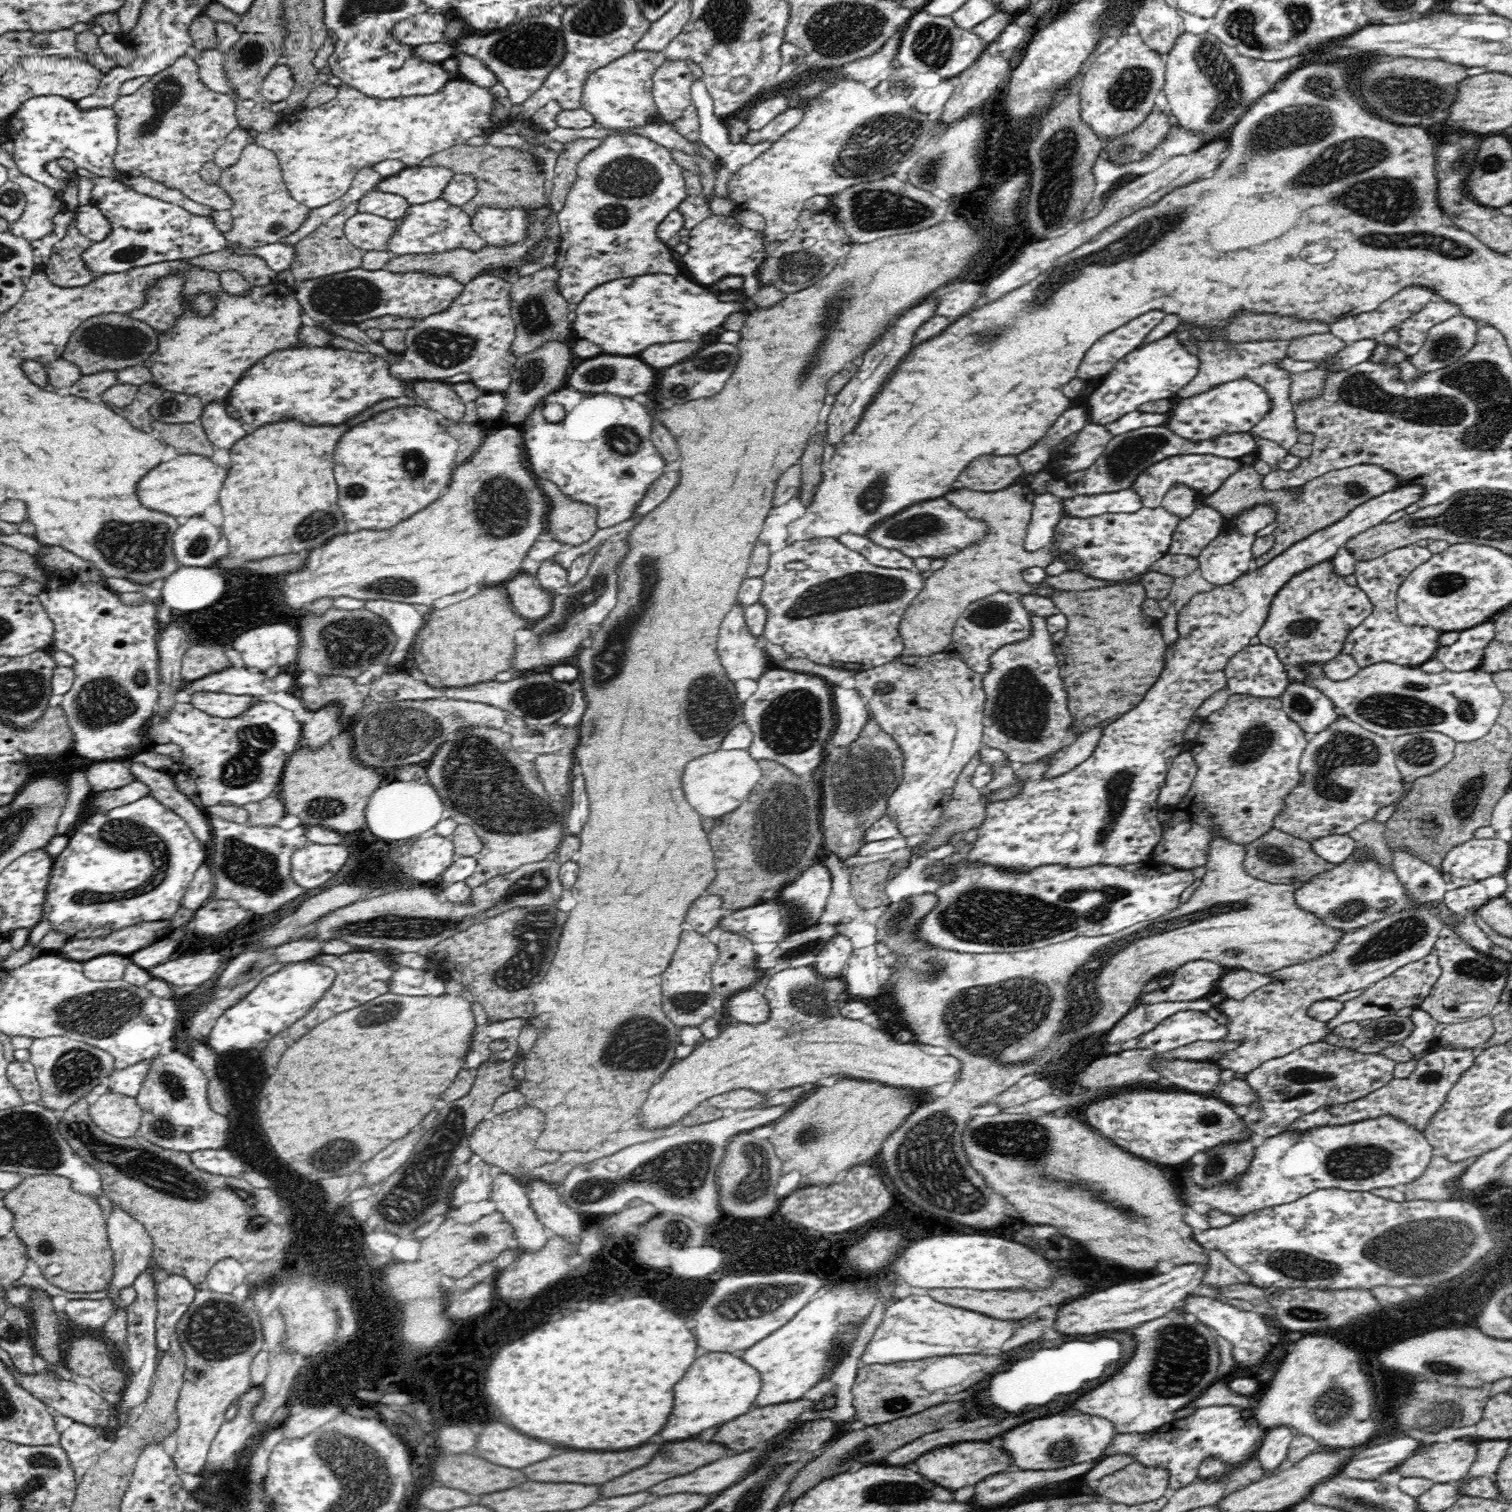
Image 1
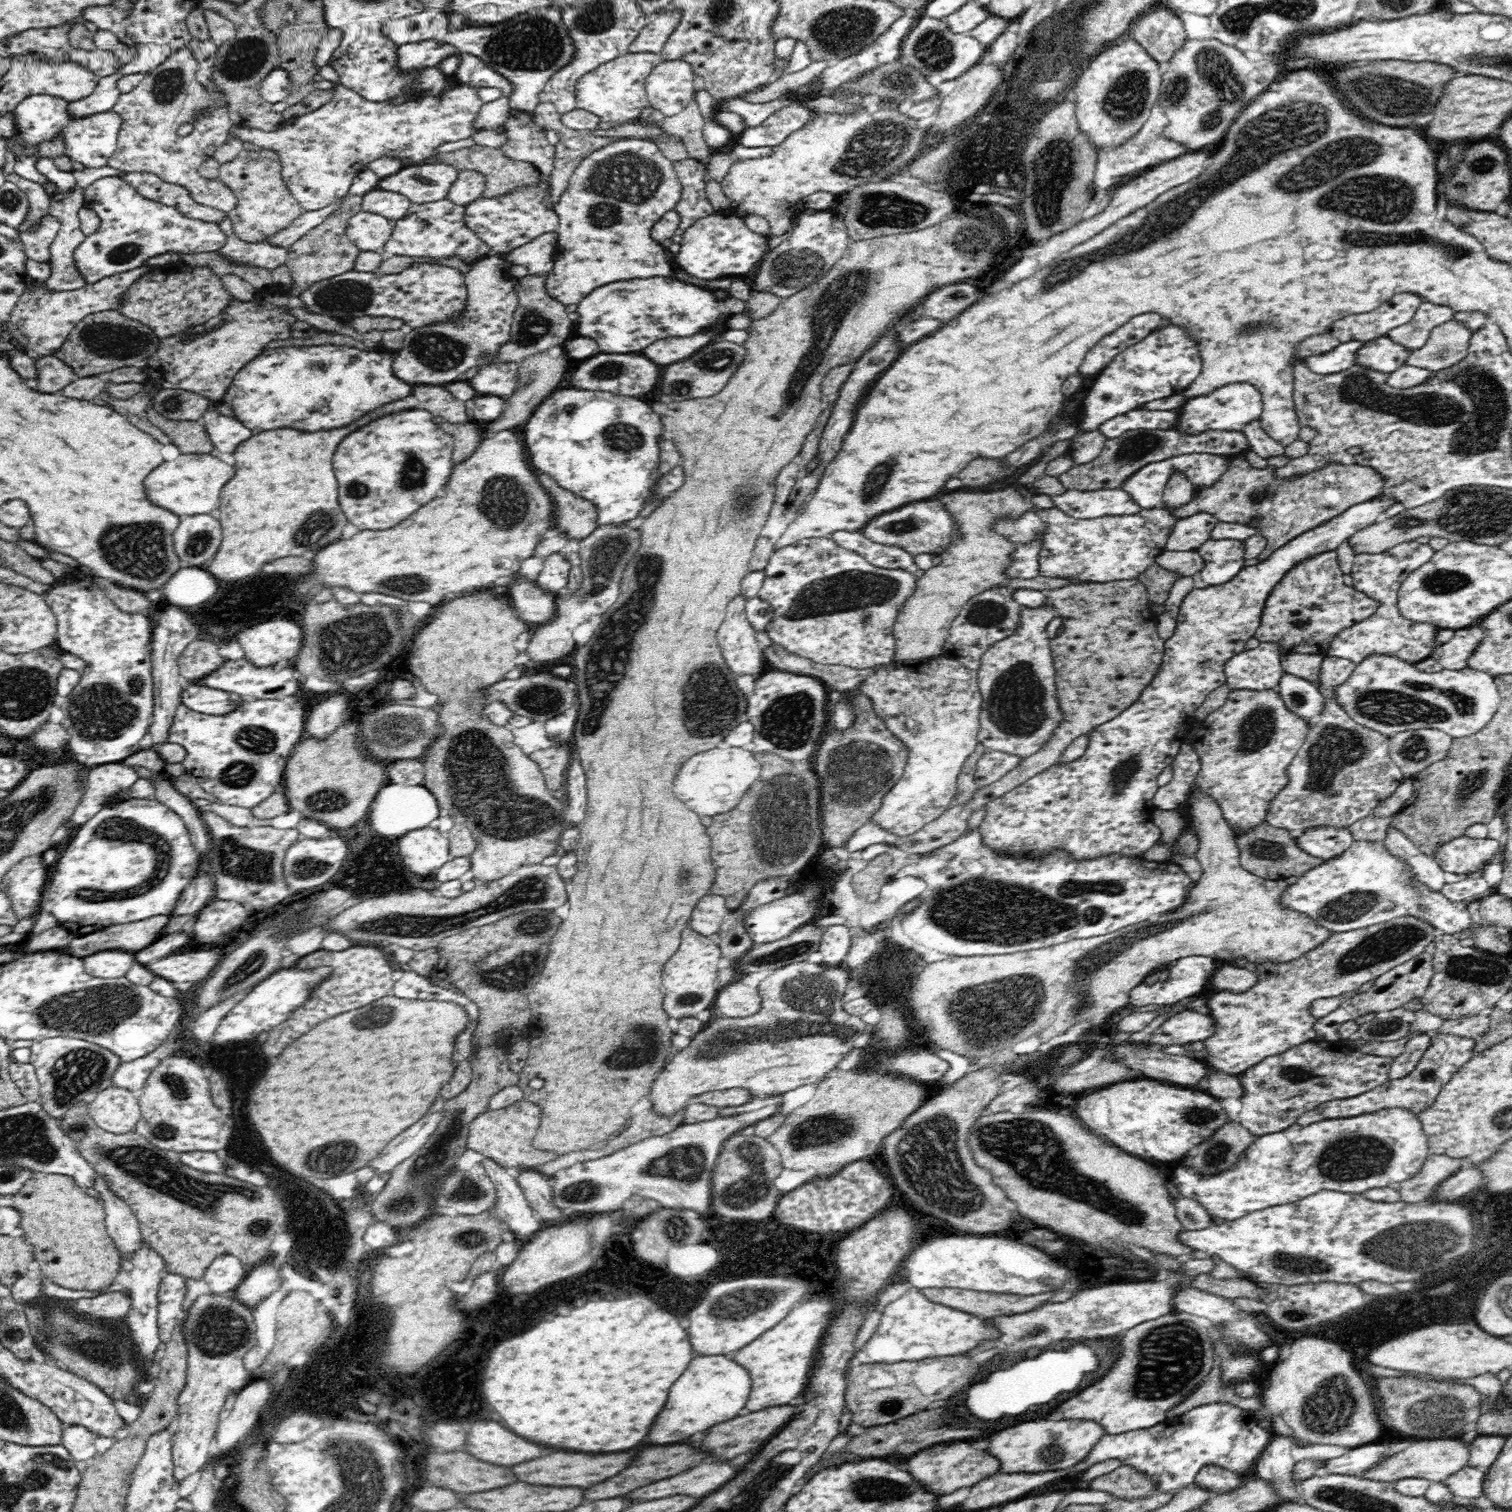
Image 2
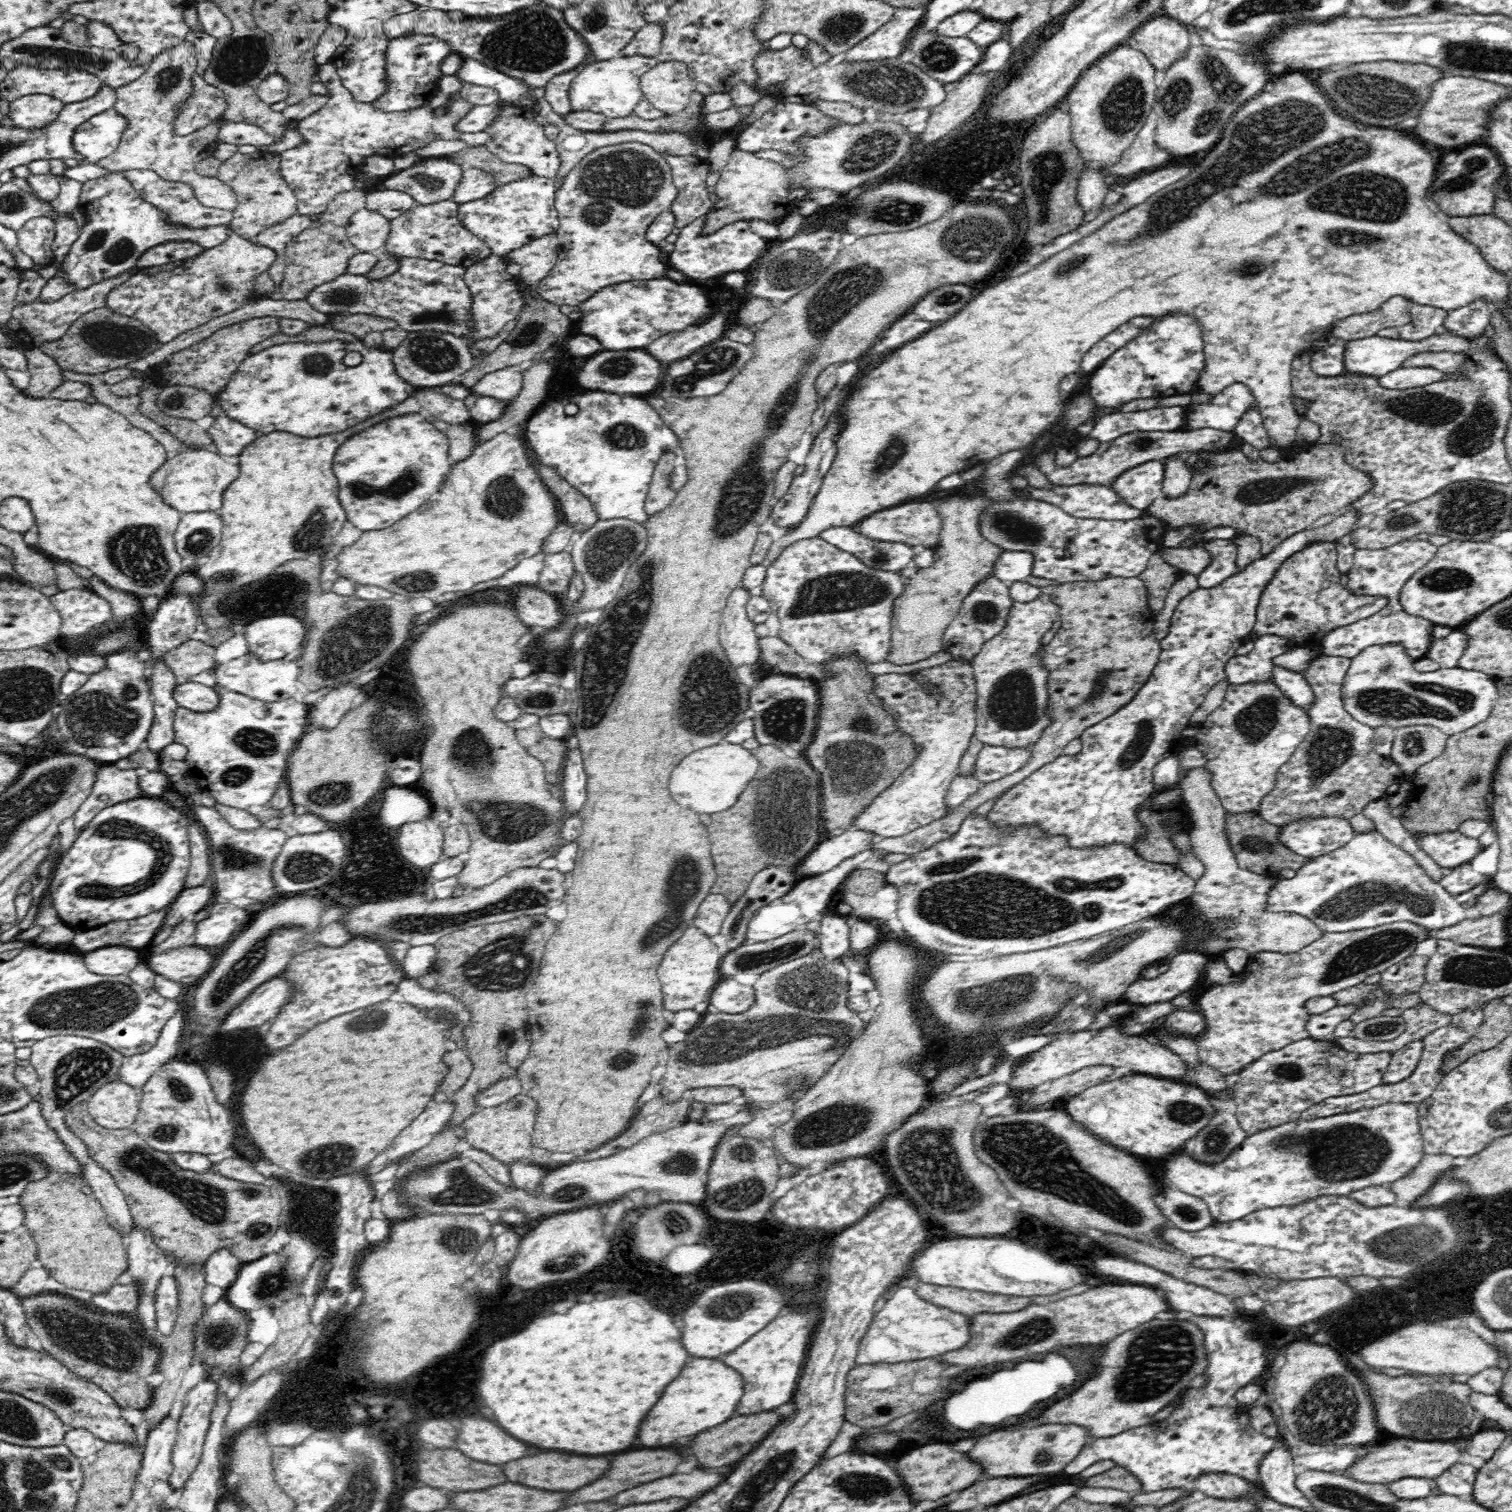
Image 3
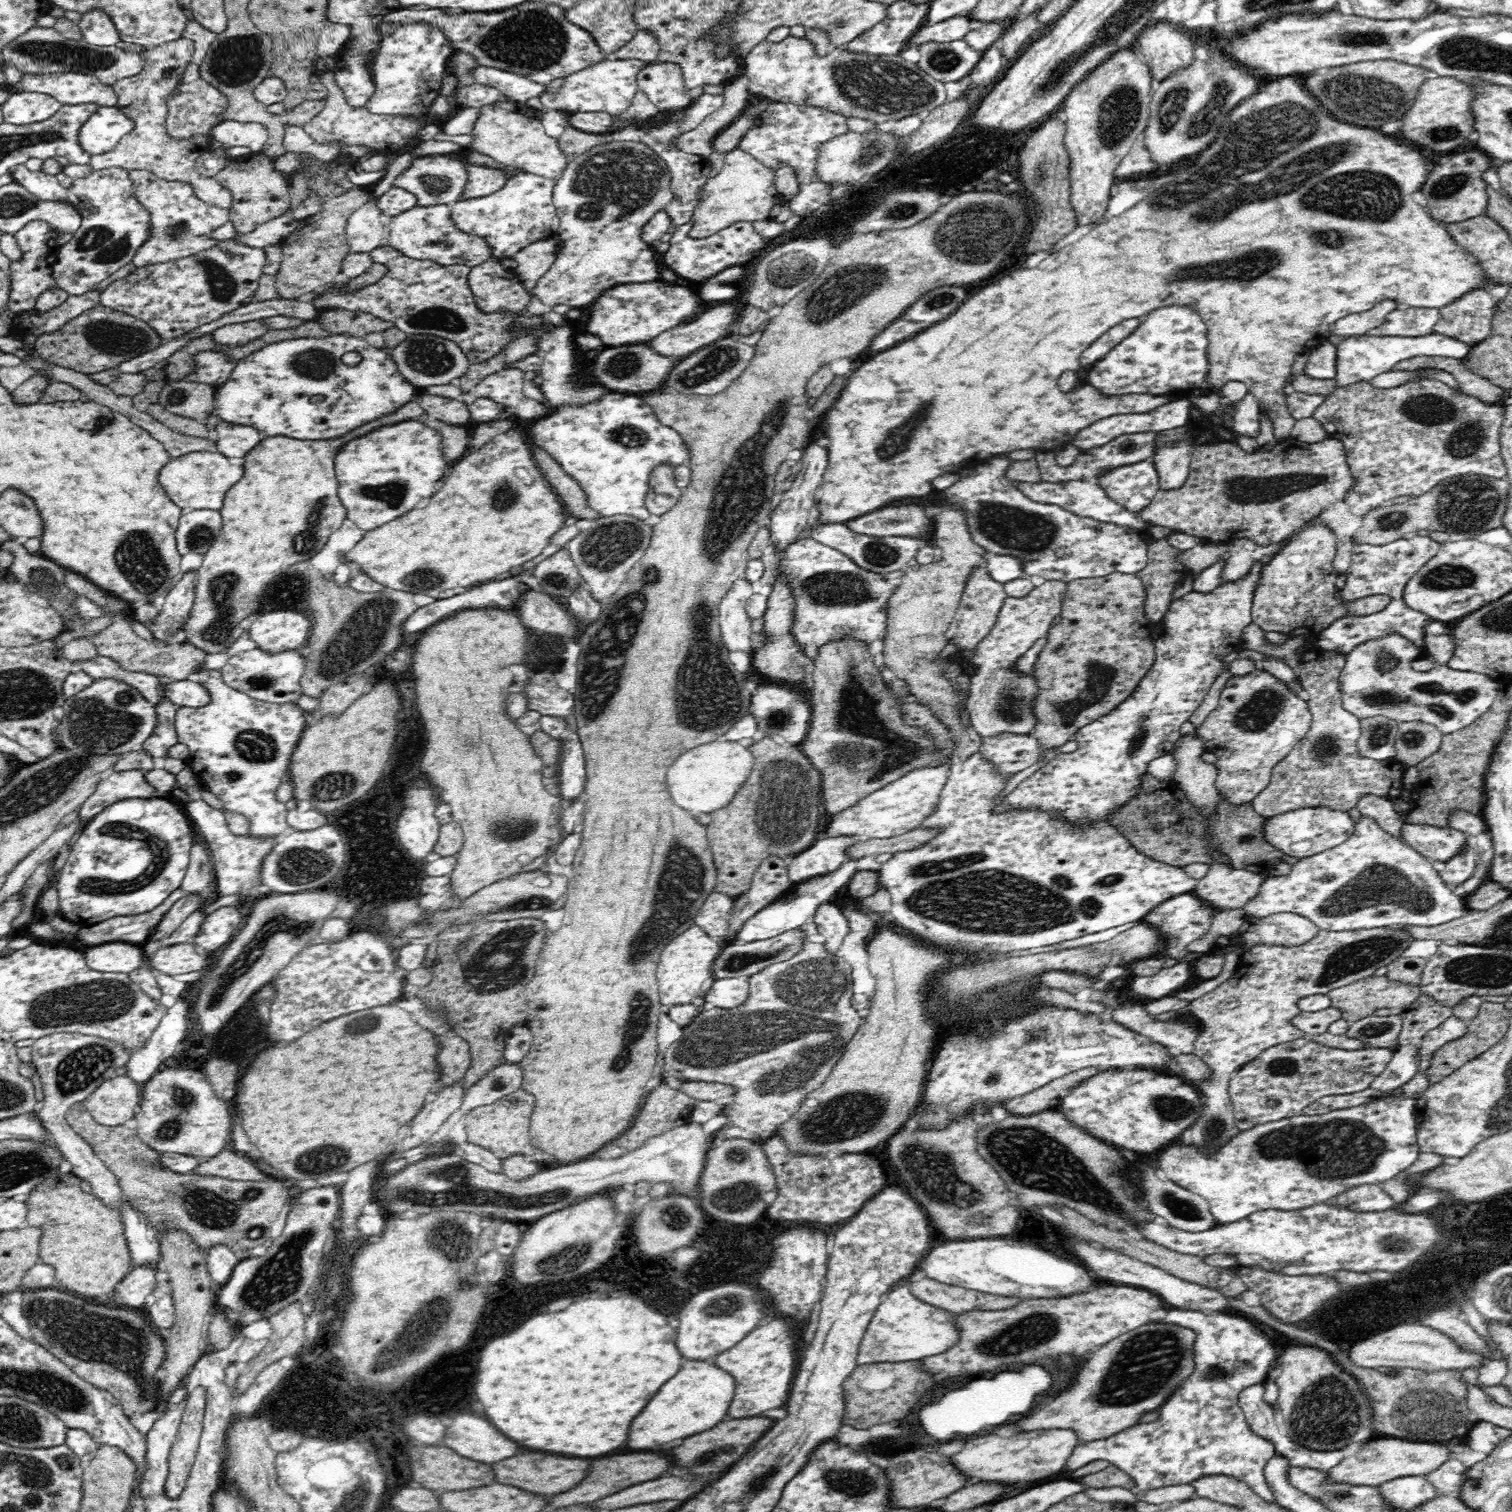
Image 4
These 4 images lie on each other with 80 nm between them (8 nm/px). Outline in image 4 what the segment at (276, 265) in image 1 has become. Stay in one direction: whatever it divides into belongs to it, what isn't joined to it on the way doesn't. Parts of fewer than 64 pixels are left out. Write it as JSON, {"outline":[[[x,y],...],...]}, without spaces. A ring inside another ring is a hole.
{"outline":[[[235,237],[220,241],[216,246],[193,255],[164,264],[136,267],[128,276],[112,282],[101,292],[101,304],[148,323],[163,342],[184,335],[194,330],[194,327],[198,328],[218,320],[223,314],[254,300],[258,280],[263,273],[264,265],[268,264],[264,249],[249,247]]]}

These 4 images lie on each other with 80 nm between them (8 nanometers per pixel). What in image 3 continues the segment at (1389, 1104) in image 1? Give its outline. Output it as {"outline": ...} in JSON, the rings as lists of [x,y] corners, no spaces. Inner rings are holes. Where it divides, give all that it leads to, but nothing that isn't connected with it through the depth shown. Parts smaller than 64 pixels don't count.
{"outline":[[[1446,1025],[1434,1030],[1423,1038],[1424,1048],[1421,1054],[1420,1062],[1417,1064],[1416,1070],[1408,1076],[1408,1079],[1402,1080],[1395,1084],[1380,1084],[1375,1088],[1358,1094],[1337,1096],[1327,1098],[1322,1102],[1313,1104],[1310,1108],[1301,1112],[1300,1119],[1311,1121],[1315,1118],[1326,1118],[1327,1116],[1334,1116],[1340,1113],[1359,1111],[1360,1109],[1374,1108],[1381,1104],[1388,1103],[1414,1103],[1418,1106],[1423,1103],[1434,1090],[1438,1088],[1438,1084],[1444,1080],[1443,1076],[1446,1074],[1445,1070],[1442,1070],[1445,1060],[1464,1044],[1469,1043],[1471,1036],[1468,1036],[1468,1032],[1464,1032],[1464,1029],[1454,1027],[1454,1025]]]}

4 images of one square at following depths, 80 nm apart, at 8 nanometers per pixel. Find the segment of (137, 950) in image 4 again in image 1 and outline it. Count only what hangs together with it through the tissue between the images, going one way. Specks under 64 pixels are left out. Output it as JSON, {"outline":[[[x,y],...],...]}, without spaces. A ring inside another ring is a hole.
{"outline":[[[104,954],[83,963],[83,974],[93,982],[116,982],[123,978],[126,966],[131,964],[128,955]]]}

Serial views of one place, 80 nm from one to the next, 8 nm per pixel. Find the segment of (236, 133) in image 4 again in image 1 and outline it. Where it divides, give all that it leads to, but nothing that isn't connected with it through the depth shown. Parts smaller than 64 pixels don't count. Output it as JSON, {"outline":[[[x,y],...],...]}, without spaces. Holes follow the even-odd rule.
{"outline":[[[461,78],[446,82],[434,94],[388,99],[370,98],[352,86],[342,84],[332,100],[314,108],[288,111],[277,126],[265,133],[258,133],[255,143],[275,152],[283,181],[292,198],[307,208],[320,208],[341,197],[350,188],[356,173],[363,168],[373,167],[388,159],[401,160],[408,167],[416,167],[435,152],[465,143],[472,136],[500,131],[503,124],[496,119],[494,101],[496,98],[491,88]]]}

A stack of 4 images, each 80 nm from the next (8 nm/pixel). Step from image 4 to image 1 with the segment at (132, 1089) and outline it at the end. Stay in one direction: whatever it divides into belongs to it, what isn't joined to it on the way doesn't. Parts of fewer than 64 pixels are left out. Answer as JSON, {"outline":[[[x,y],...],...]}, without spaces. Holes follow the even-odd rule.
{"outline":[[[110,1092],[89,1105],[91,1119],[104,1132],[118,1138],[132,1138],[138,1134],[142,1113],[136,1098]]]}

